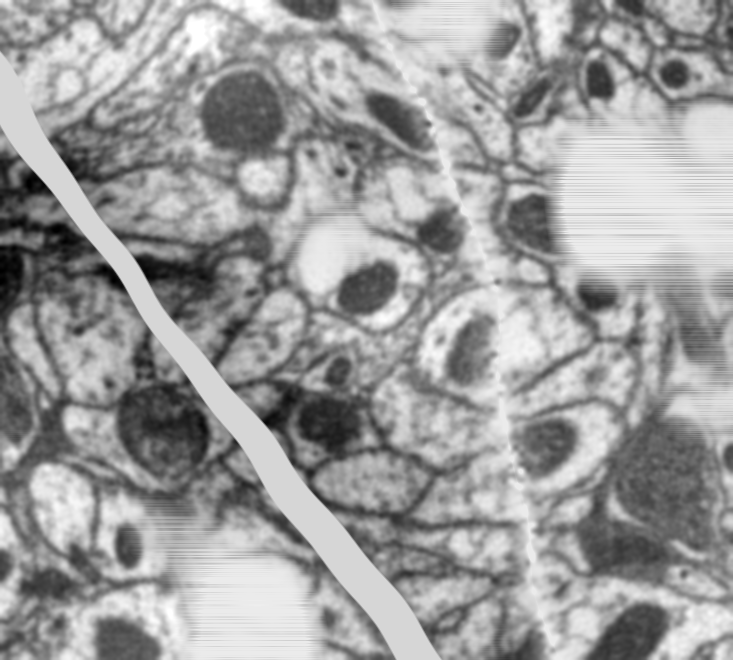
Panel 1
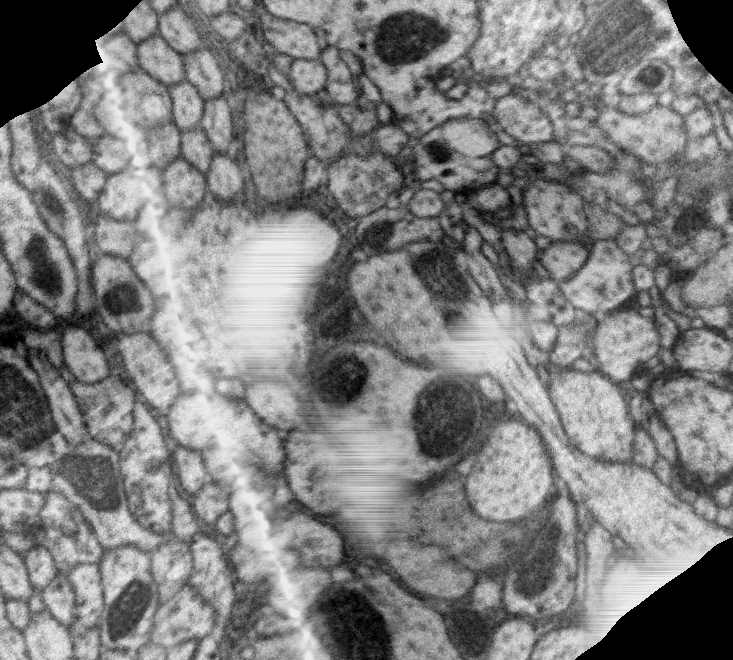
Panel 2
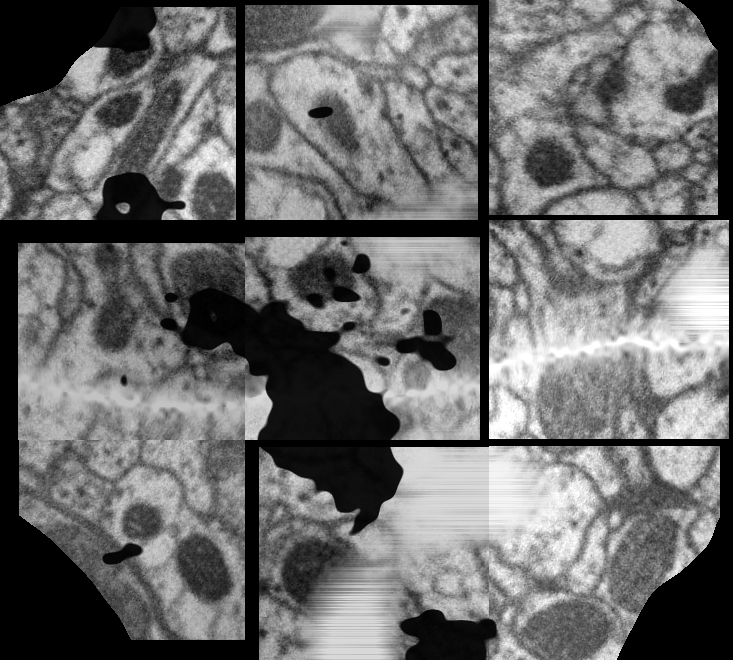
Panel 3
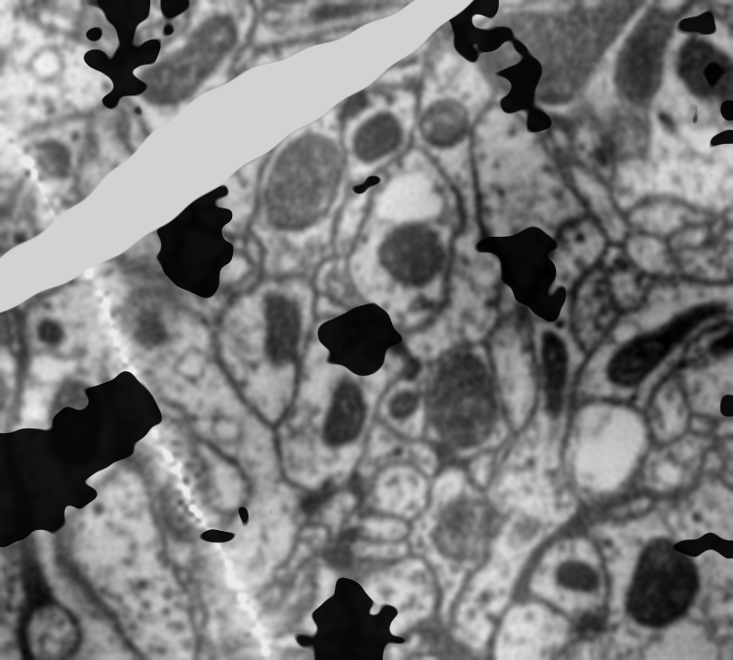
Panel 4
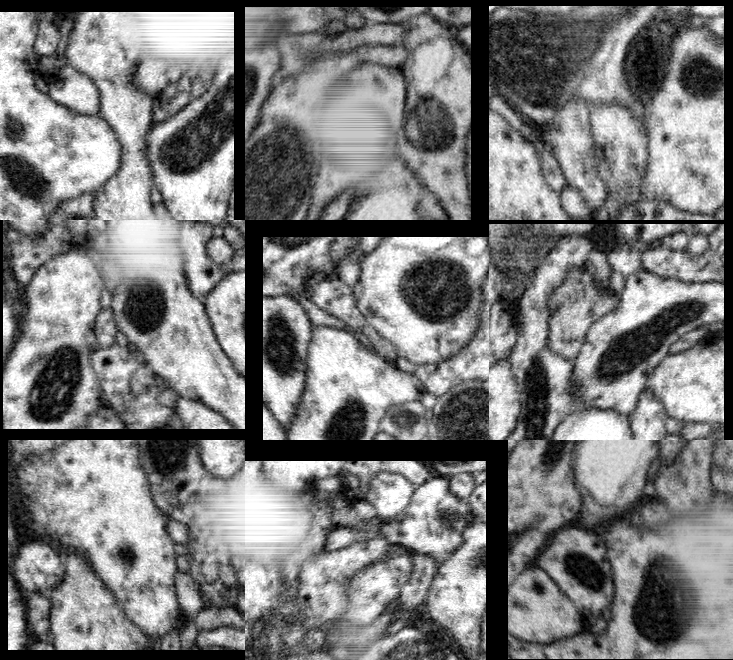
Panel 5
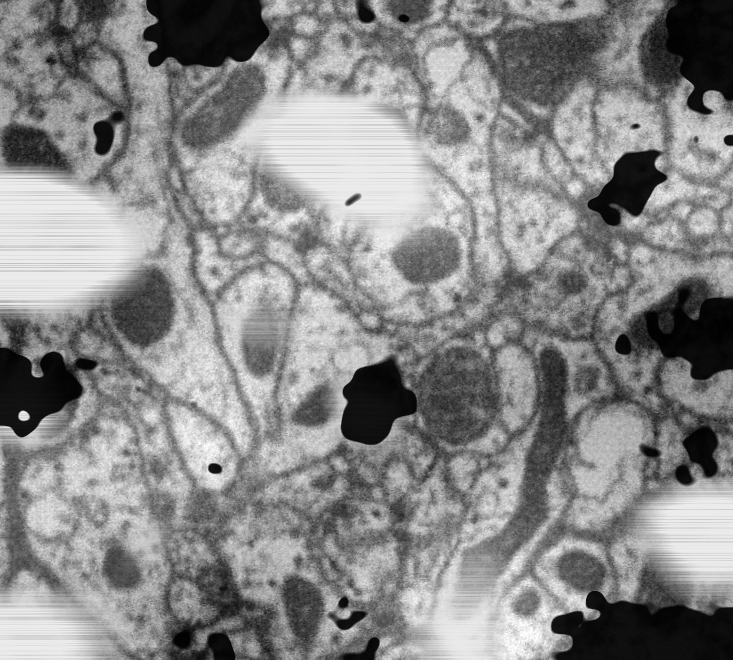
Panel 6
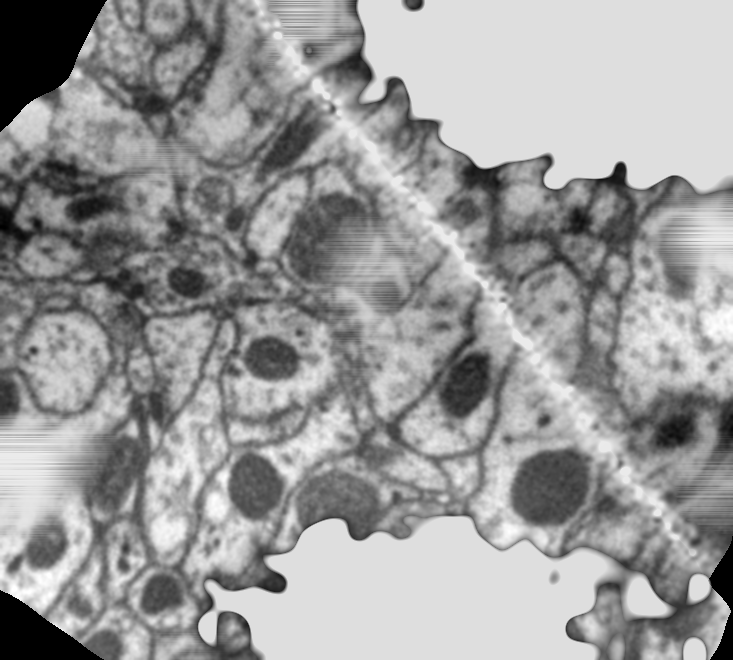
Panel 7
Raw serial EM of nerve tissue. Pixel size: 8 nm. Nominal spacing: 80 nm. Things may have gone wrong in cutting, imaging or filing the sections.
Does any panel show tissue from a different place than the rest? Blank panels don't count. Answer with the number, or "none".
2

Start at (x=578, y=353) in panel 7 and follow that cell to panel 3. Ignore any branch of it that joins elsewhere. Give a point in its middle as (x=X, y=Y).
(x=371, y=540)

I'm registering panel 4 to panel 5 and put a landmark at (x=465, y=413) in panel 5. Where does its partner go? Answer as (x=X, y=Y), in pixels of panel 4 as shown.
(x=458, y=388)

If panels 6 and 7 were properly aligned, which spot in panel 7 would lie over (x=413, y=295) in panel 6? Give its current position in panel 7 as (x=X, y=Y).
(x=307, y=342)

